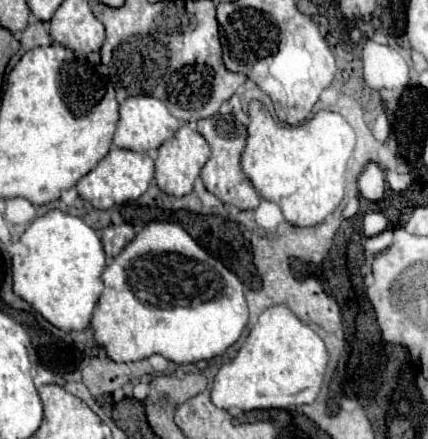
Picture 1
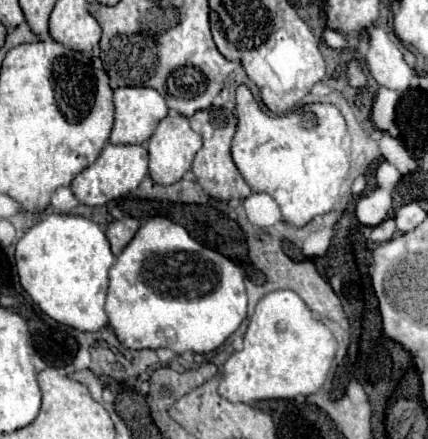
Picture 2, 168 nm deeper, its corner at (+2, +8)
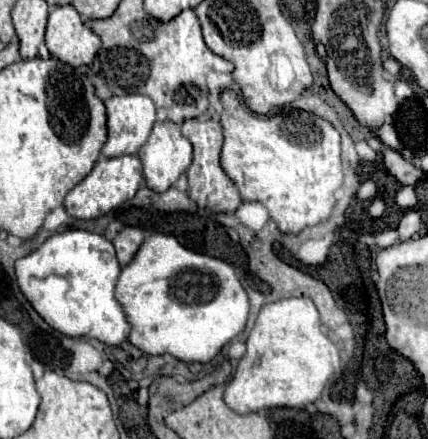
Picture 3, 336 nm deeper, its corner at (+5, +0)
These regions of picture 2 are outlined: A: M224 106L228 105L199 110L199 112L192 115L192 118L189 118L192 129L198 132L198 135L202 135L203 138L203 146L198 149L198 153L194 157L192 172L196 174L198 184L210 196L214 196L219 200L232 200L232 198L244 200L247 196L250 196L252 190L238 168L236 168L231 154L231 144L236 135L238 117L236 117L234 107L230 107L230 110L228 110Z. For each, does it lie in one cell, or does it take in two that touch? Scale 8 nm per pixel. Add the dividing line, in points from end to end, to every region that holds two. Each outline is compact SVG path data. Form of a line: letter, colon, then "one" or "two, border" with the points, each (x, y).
A: one

